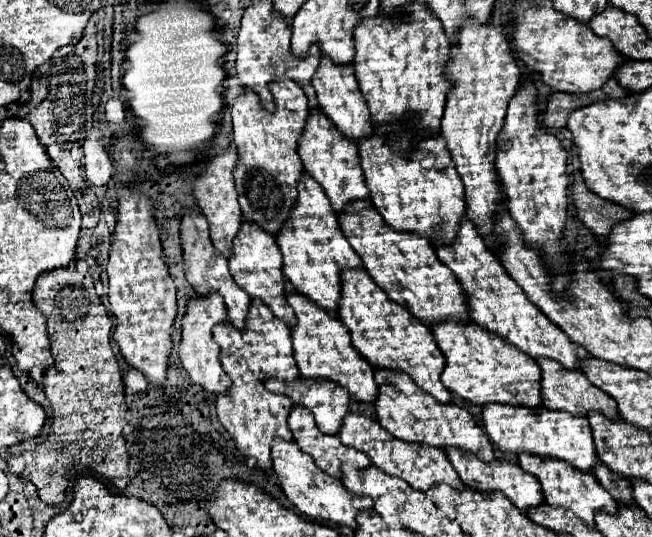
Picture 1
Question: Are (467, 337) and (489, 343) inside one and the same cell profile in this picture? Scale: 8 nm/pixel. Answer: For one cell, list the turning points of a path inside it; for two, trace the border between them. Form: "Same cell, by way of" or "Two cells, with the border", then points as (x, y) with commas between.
Same cell, by way of (478, 338)

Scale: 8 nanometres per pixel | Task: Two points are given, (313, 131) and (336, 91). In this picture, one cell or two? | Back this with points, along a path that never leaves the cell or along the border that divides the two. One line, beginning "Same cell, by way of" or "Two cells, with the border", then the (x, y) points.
Two cells, with the border (319, 107), (326, 114), (326, 117), (336, 124), (336, 127), (343, 133), (343, 136), (349, 137), (349, 140), (358, 144)

